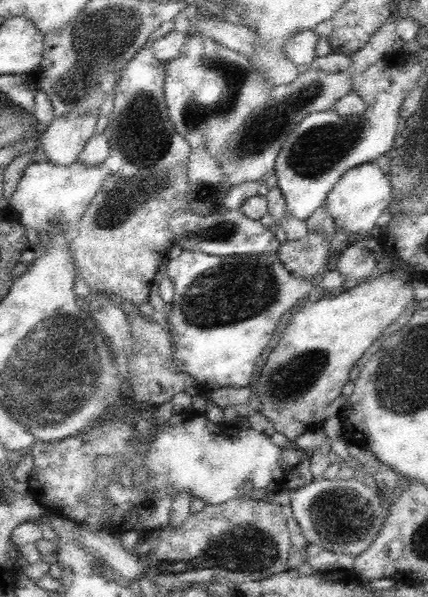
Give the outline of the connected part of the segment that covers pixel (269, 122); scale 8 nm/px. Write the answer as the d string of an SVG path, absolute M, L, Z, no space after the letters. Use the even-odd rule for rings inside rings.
M307 69L288 84L275 86L270 96L242 122L238 130L234 130L232 138L226 142L222 152L218 154L218 162L224 178L222 185L228 188L267 177L274 172L275 162L283 142L290 136L294 127L315 112L332 112L336 100L352 90L352 75L347 73L326 72L325 70Z

